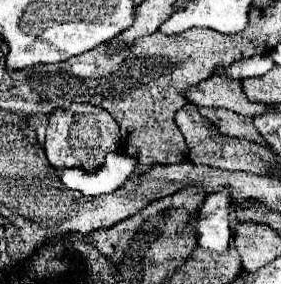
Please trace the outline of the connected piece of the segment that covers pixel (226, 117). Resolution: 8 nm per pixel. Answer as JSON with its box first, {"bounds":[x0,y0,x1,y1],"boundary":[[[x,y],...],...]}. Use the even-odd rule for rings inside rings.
{"bounds":[202,107,264,145],"boundary":[[[202,107],[202,113],[206,113],[206,117],[218,127],[220,133],[264,145],[264,137],[256,133],[252,117],[240,117],[240,113],[232,113],[230,109],[214,109],[214,107],[206,107],[206,109]]]}

